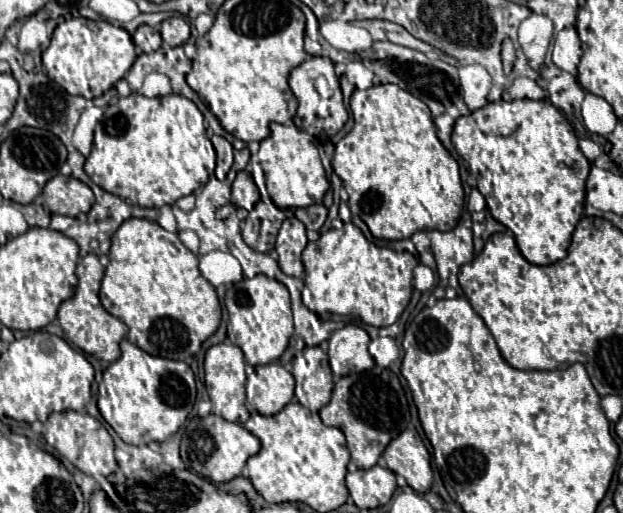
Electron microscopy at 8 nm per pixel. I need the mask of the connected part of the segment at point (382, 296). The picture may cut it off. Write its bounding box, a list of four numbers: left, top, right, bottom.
[301,223,417,327]

